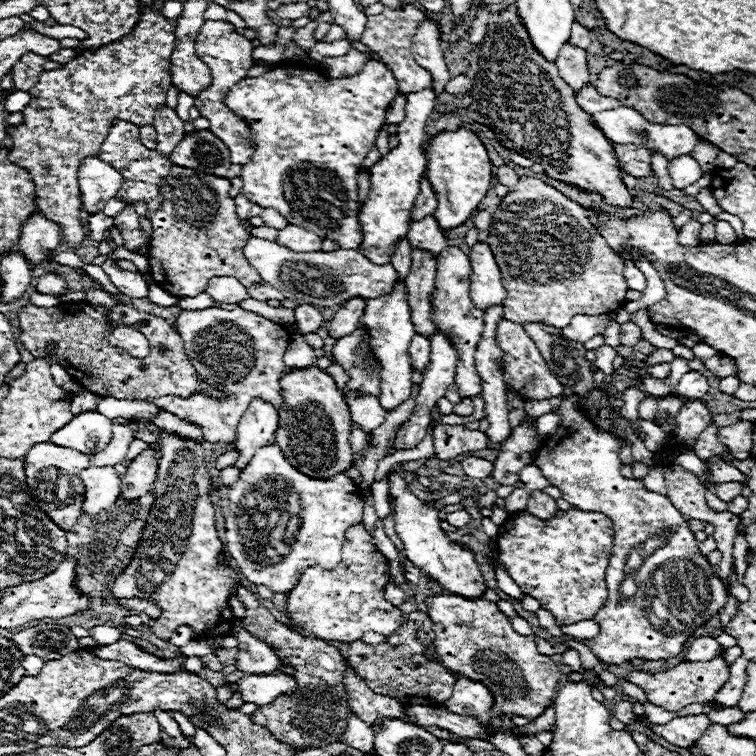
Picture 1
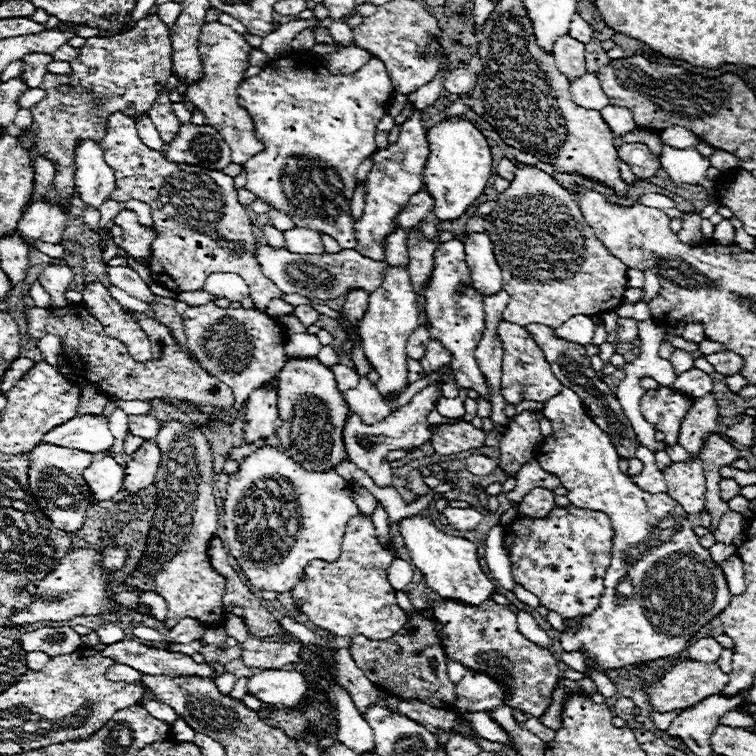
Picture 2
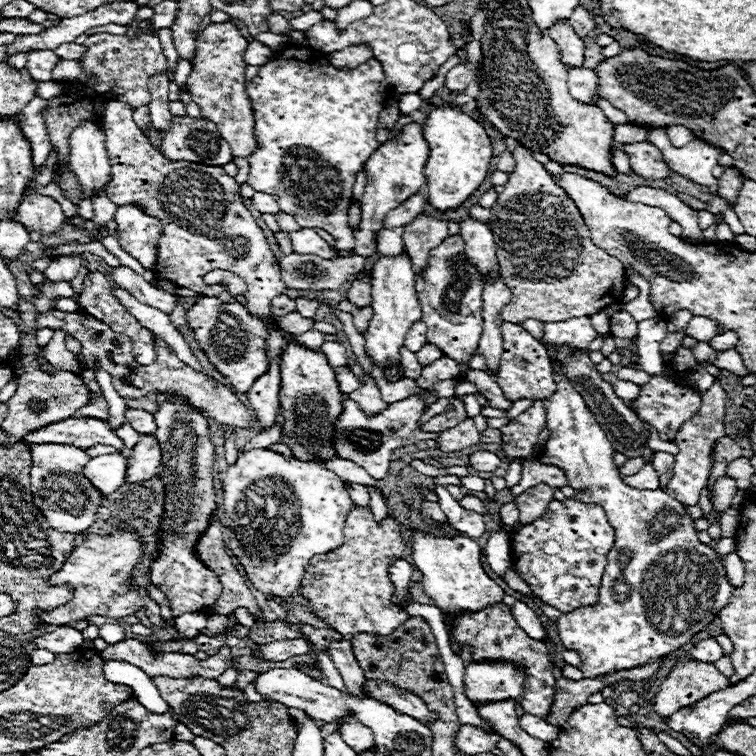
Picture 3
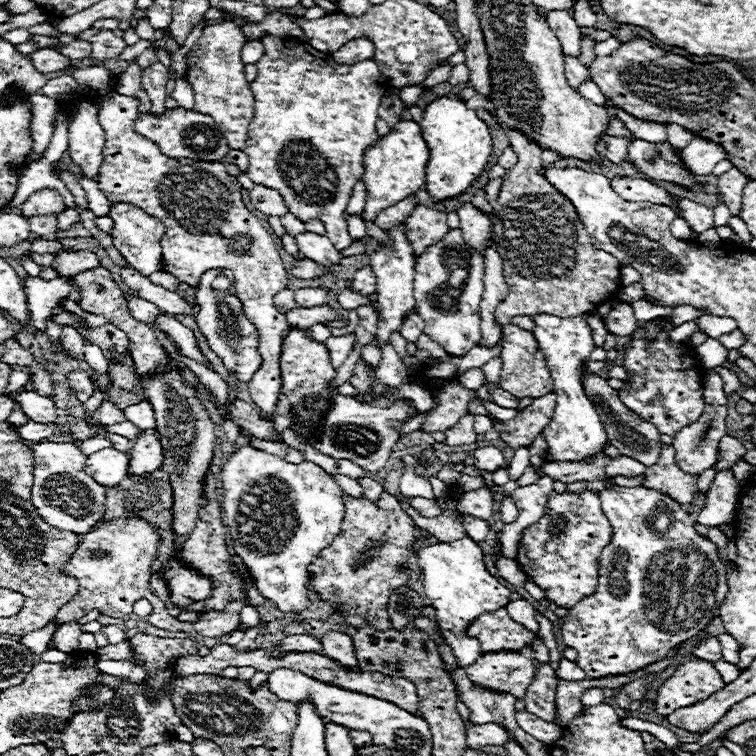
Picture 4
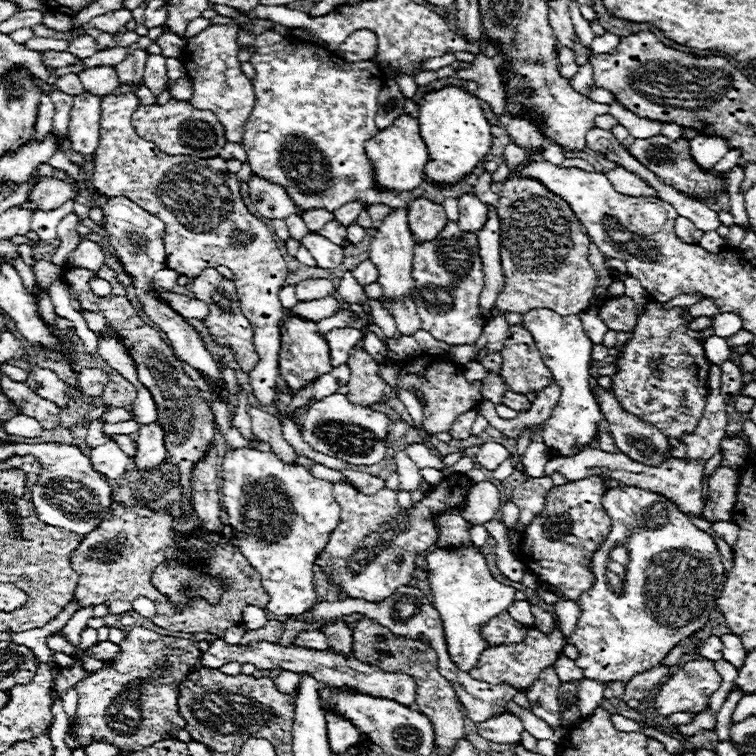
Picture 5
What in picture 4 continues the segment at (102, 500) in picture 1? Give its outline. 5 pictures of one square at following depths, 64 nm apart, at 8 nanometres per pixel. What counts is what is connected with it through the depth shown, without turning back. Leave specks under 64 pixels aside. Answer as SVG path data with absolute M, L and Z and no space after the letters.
M104 448L88 456L86 472L106 488L112 488L120 484L120 480L128 474L128 462L130 456L126 452L120 452L116 448Z

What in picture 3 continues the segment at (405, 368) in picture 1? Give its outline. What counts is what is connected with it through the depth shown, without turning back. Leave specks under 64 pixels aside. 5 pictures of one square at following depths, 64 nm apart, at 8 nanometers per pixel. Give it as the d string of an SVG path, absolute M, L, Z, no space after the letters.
M406 252L400 256L378 256L374 260L374 286L370 306L374 310L374 318L370 320L370 328L364 334L366 352L374 358L374 362L380 364L380 368L384 368L390 358L400 362L398 348L404 342L408 328L422 316L414 290L414 268Z

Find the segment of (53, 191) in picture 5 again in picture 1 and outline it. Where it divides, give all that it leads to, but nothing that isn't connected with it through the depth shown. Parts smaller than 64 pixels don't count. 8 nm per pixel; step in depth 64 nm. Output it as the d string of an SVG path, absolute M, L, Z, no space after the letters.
M36 210L22 226L18 248L24 248L24 256L28 262L36 266L44 258L48 258L48 250L56 250L62 240L60 224L48 220L40 210Z

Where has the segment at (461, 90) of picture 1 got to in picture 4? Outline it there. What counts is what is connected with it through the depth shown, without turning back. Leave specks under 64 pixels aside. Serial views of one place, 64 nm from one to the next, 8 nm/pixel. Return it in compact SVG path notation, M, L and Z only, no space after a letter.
M465 63L456 64L448 82L450 82L450 84L462 84L462 82L468 82L468 74L470 74L470 70L468 70L468 66L466 66Z

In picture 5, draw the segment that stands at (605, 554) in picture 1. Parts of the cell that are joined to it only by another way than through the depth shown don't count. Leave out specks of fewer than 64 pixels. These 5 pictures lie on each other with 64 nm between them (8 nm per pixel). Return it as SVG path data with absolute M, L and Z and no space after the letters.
M588 476L554 486L546 496L544 510L526 526L520 542L520 562L542 582L550 582L560 596L572 600L578 600L580 592L594 584L590 556L610 532L610 516L602 506L602 498L608 490L604 482L600 476Z

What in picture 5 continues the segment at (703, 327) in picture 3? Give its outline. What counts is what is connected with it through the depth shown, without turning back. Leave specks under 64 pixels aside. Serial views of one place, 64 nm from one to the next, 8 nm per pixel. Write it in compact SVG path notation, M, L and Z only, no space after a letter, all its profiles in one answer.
M722 312L722 314L714 316L712 328L714 328L716 336L728 338L742 330L742 318L740 318L740 314L734 314L734 312Z

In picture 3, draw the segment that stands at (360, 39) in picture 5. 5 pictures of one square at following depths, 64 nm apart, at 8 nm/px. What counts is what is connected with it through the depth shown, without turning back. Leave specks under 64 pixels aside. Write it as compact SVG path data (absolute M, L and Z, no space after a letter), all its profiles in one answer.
M352 44L352 46L346 46L344 50L330 52L328 60L336 68L354 68L356 64L364 64L364 60L370 60L372 56L374 54L372 54L370 46L366 46L366 44Z

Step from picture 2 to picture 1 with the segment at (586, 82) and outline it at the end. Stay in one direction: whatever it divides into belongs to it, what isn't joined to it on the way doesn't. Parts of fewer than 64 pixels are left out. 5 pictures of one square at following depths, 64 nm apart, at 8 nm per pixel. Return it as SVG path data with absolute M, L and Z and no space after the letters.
M588 82L586 86L582 86L576 92L576 102L580 104L580 108L584 108L584 112L592 112L592 114L602 112L604 108L618 108L620 106L616 100L602 96L592 82Z

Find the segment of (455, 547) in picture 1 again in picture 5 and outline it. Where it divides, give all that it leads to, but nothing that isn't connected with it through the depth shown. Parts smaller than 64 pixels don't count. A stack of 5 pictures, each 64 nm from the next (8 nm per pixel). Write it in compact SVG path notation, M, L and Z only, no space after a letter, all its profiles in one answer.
M470 546L468 550L456 548L456 550L432 550L426 556L428 560L428 574L430 574L430 590L432 590L432 602L436 604L436 610L440 612L440 618L444 620L444 632L446 632L446 644L452 662L462 668L464 672L470 672L478 666L482 652L488 648L486 640L480 636L480 628L496 616L498 612L506 610L514 602L516 588L500 584L494 580L494 576L488 572L486 560L480 554L478 548Z

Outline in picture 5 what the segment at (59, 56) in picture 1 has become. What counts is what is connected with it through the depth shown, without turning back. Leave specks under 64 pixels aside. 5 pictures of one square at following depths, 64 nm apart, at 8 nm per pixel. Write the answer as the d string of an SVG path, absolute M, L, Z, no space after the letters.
M82 34L76 40L72 40L72 44L68 46L68 52L72 52L74 56L80 56L80 58L90 58L98 52L96 38L92 38L88 34Z

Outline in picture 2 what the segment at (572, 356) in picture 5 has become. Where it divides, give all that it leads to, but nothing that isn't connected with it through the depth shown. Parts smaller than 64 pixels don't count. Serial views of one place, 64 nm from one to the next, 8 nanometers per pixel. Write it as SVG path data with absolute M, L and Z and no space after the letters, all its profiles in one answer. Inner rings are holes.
M572 316L568 322L554 328L554 332L558 338L566 342L586 346L594 336L594 322L592 322L592 316ZM570 388L544 402L542 414L552 422L552 434L544 438L538 450L538 464L546 472L556 472L562 486L568 490L568 500L580 508L596 508L608 514L614 528L612 560L604 576L604 596L600 606L590 614L580 614L572 620L564 620L568 630L562 632L562 648L566 652L586 650L596 662L596 670L626 668L638 662L652 662L658 658L668 658L684 650L690 638L706 626L714 616L718 616L730 604L730 590L722 568L712 560L710 550L702 548L698 536L692 530L684 508L672 500L666 492L650 494L640 490L626 474L618 468L618 452L598 424L586 414L582 400ZM628 582L634 590L632 594L620 594L618 586Z

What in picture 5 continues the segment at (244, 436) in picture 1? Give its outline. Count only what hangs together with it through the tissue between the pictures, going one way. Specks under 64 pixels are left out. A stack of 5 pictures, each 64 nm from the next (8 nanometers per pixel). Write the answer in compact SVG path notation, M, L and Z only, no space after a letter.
M108 94L102 98L102 124L100 124L100 148L96 150L96 164L92 182L94 188L106 196L124 196L144 210L152 212L156 218L164 220L164 246L166 246L166 266L186 274L190 278L198 276L204 268L218 268L226 266L234 274L236 292L240 296L242 312L248 316L250 324L254 326L254 346L258 352L256 368L250 372L250 384L254 396L262 404L272 404L278 384L278 352L280 352L280 332L278 324L282 320L284 308L280 306L278 292L286 284L286 262L272 238L268 226L248 212L240 196L240 180L236 174L228 172L226 160L216 158L196 158L196 156L170 156L164 154L154 142L144 140L136 134L130 124L130 114L134 112L138 98L134 94L128 96L114 96Z

